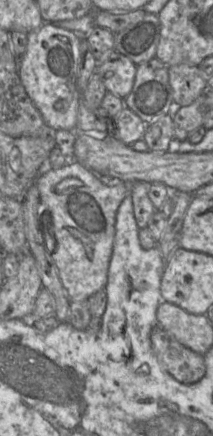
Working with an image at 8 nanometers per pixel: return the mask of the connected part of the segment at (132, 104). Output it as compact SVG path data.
M156 57L137 65L132 90L124 101L146 123L166 114L173 117L180 108L172 96L168 66Z

